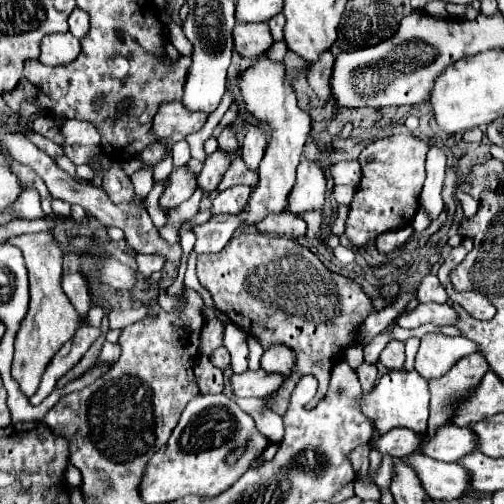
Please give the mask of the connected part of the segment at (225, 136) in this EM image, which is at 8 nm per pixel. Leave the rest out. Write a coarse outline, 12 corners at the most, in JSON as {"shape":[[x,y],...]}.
{"shape":[[230,125],[222,129],[220,141],[224,151],[236,151],[238,141]]}

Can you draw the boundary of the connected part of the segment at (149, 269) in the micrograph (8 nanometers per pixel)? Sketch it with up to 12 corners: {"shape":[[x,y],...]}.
{"shape":[[138,255],[138,271],[150,277],[164,267],[162,255]]}

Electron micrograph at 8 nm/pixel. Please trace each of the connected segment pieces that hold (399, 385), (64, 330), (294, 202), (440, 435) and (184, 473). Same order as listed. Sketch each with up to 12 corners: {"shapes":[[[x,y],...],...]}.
{"shapes":[[[388,371],[360,399],[382,435],[428,427],[428,381]],[[52,233],[6,239],[28,267],[30,307],[12,375],[26,397],[54,353],[102,307],[76,313]],[[302,161],[286,211],[302,215],[324,205],[322,165]],[[440,425],[418,447],[432,459],[454,463],[474,451],[468,427]],[[224,395],[194,397],[148,461],[142,501],[220,495],[268,445]]]}

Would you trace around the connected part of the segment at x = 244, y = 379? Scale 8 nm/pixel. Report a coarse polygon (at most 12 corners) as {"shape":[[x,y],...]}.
{"shape":[[262,369],[232,373],[234,397],[270,395],[282,385]]}

